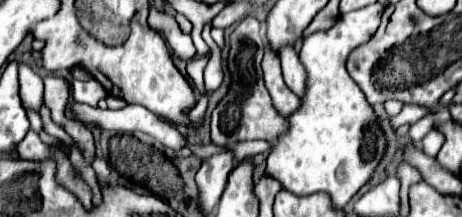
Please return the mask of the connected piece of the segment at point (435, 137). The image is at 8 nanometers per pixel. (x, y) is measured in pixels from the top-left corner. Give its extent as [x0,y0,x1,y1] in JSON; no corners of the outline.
[422,129,443,157]

